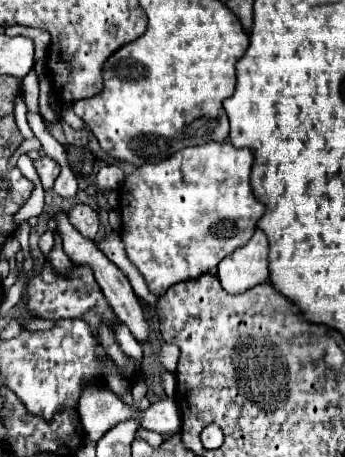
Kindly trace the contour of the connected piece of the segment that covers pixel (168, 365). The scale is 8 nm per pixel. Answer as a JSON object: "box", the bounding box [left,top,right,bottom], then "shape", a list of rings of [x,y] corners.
{"box":[156,344,180,372],"shape":[[[166,344],[162,350],[160,350],[160,358],[158,358],[158,362],[156,364],[160,364],[162,368],[166,368],[166,370],[170,370],[170,372],[174,372],[176,370],[176,362],[178,362],[178,356],[180,356],[180,350],[178,350],[178,346],[170,346],[170,344]]]}

